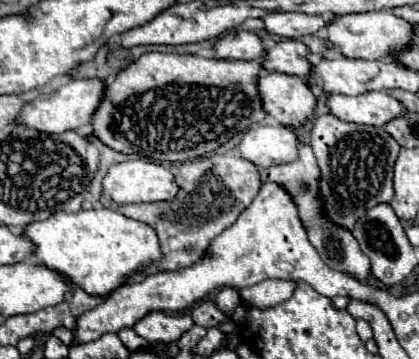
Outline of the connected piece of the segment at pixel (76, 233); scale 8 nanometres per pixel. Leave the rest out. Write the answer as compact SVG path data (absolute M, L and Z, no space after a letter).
M104 207L90 211L82 209L78 213L58 211L44 221L30 223L24 235L36 245L34 255L44 267L62 273L70 283L90 295L106 295L126 283L132 273L162 259L158 235L150 225Z

